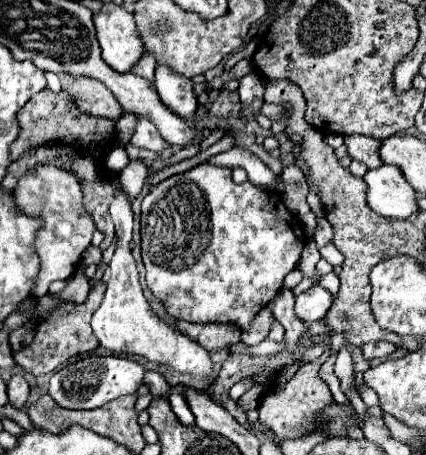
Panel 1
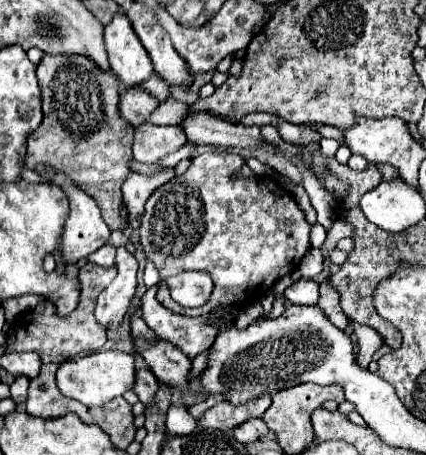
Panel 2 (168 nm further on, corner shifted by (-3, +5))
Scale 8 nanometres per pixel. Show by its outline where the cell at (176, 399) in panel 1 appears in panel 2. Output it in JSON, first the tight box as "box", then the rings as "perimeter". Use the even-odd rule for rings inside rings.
{"box":[166,407,196,435],"perimeter":[[[170,407],[166,427],[170,435],[190,435],[192,429],[196,429],[196,419],[188,413],[186,407]]]}

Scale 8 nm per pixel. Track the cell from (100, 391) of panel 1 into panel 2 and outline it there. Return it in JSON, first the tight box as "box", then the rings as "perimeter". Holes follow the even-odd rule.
{"box":[56,351,136,407],"perimeter":[[[100,351],[100,353],[92,353],[86,357],[62,363],[56,373],[56,381],[58,381],[58,389],[66,397],[76,399],[88,407],[96,407],[132,389],[134,375],[136,375],[136,363],[132,355],[122,353],[122,351]]]}

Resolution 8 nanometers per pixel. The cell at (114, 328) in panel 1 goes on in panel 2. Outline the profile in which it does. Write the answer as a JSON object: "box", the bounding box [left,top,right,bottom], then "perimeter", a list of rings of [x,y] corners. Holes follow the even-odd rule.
{"box":[96,247,138,329],"perimeter":[[[118,247],[116,255],[118,275],[116,279],[100,293],[96,303],[96,319],[106,329],[118,329],[122,317],[128,313],[130,301],[136,291],[136,271],[138,263],[134,255],[130,255],[124,247]]]}

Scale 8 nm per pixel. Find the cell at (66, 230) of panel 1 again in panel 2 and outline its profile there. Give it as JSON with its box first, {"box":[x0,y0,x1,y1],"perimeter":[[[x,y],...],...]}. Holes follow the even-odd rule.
{"box":[44,169,110,263],"perimeter":[[[46,169],[46,171],[44,171],[44,179],[46,179],[46,181],[52,179],[52,183],[58,185],[62,191],[66,191],[66,195],[68,195],[68,199],[70,199],[70,217],[68,217],[68,221],[66,221],[64,237],[62,237],[62,255],[64,255],[64,259],[70,261],[70,263],[74,263],[74,261],[78,261],[78,259],[82,259],[82,257],[88,257],[88,255],[94,253],[96,249],[100,249],[100,247],[108,241],[110,229],[108,229],[108,225],[102,221],[100,211],[98,211],[98,205],[94,203],[94,199],[92,199],[90,195],[86,195],[82,189],[74,187],[74,185],[70,183],[70,179],[68,179],[66,175],[62,175],[62,173],[56,173],[56,171],[52,171],[52,169]]]}

